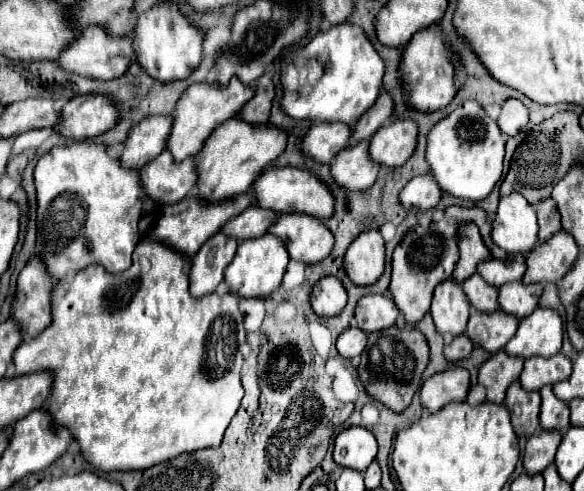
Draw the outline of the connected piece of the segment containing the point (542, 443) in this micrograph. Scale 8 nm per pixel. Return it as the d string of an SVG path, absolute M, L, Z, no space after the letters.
M537 431L527 439L525 455L523 455L523 467L529 475L541 473L547 465L553 463L557 447L561 443L561 433L559 431Z

